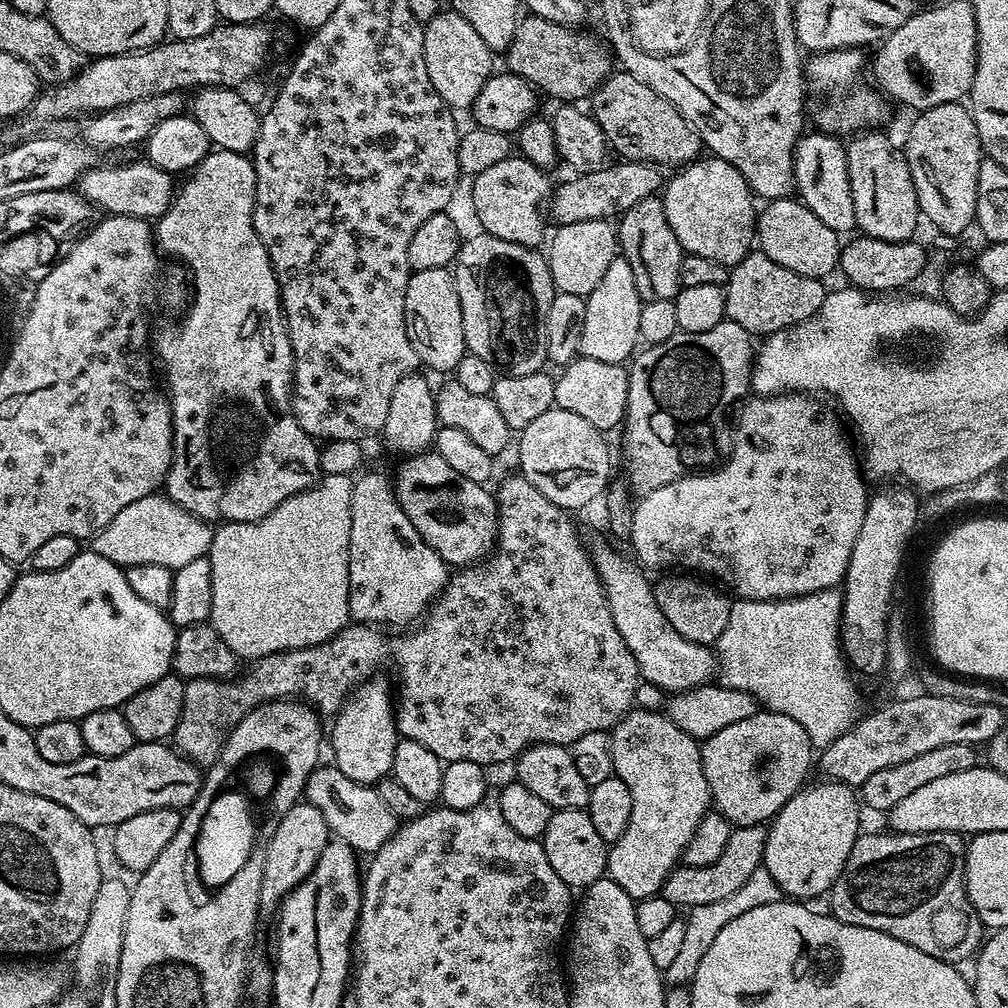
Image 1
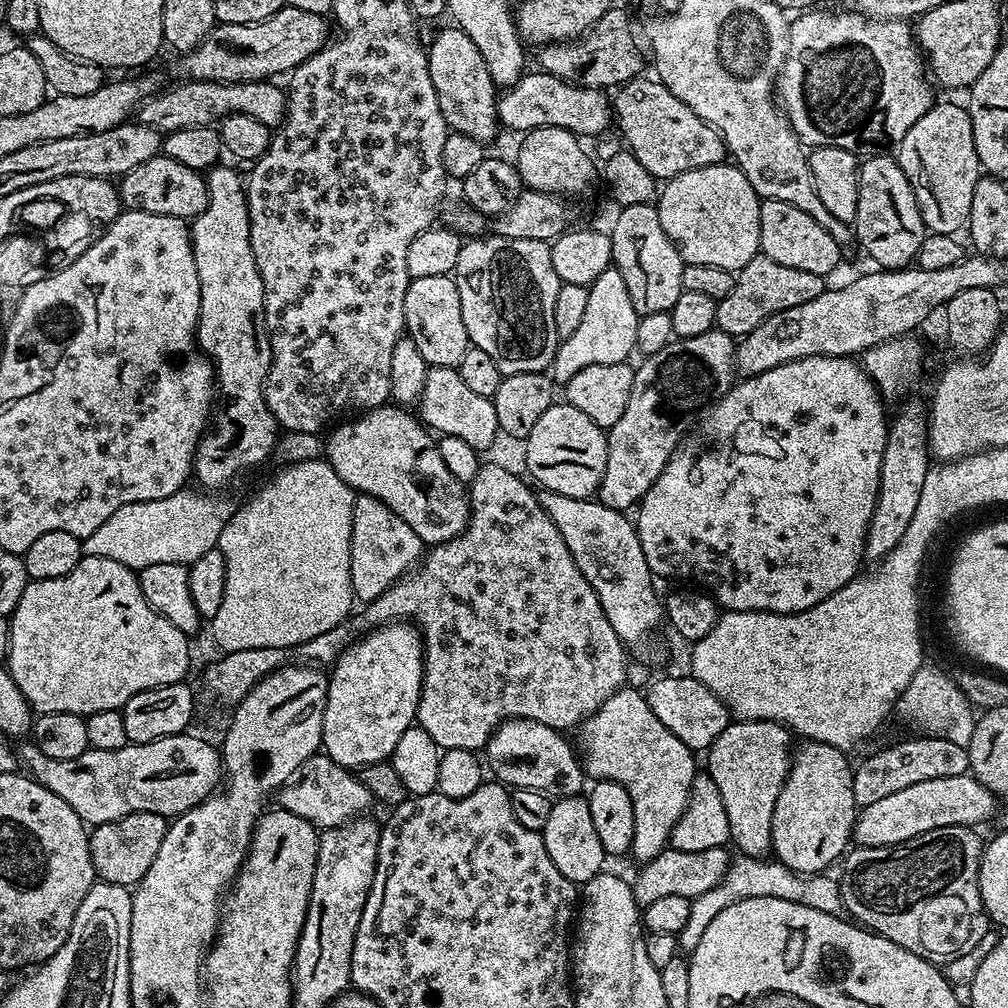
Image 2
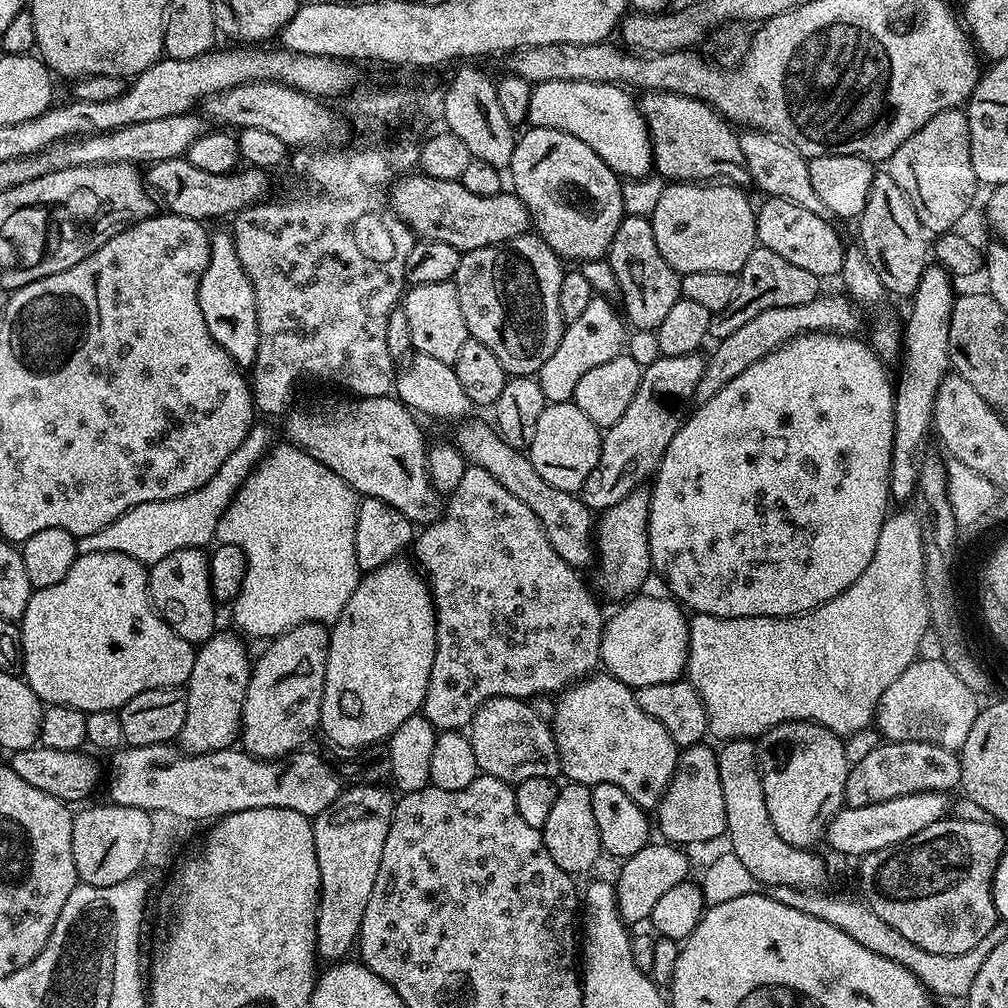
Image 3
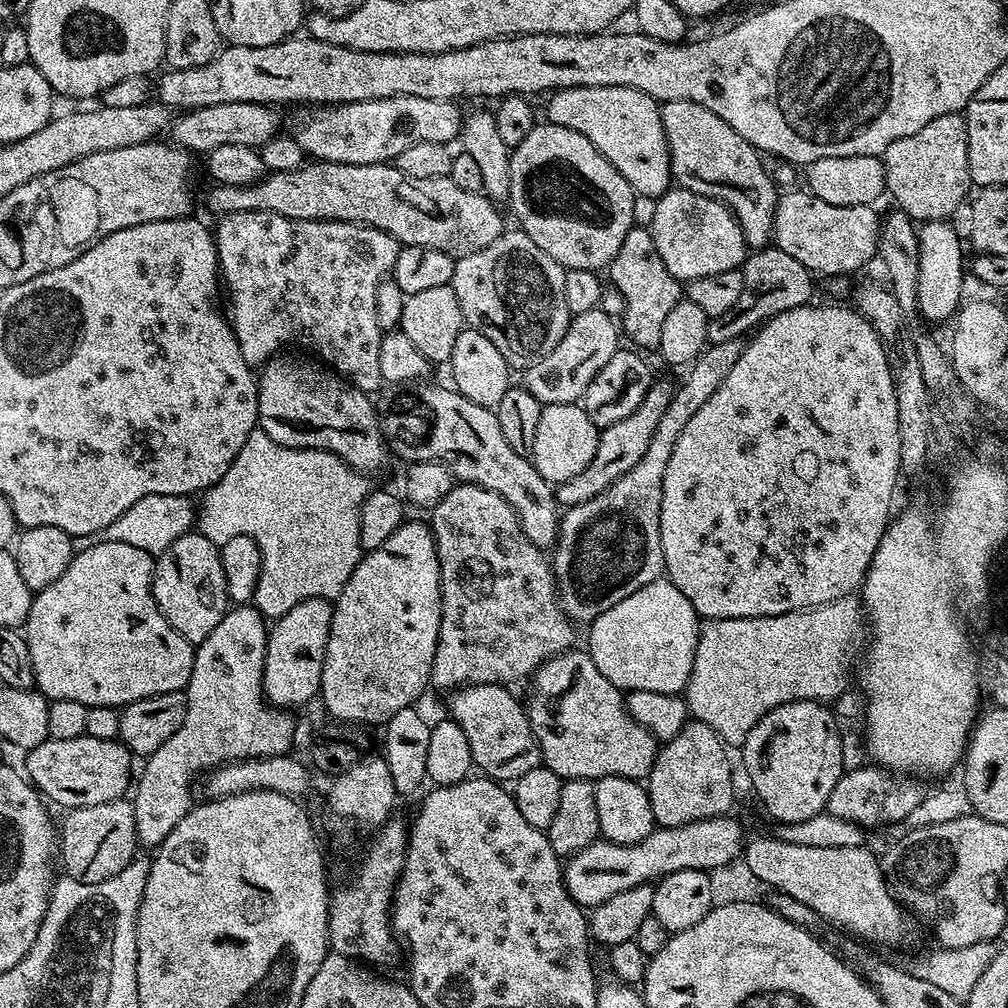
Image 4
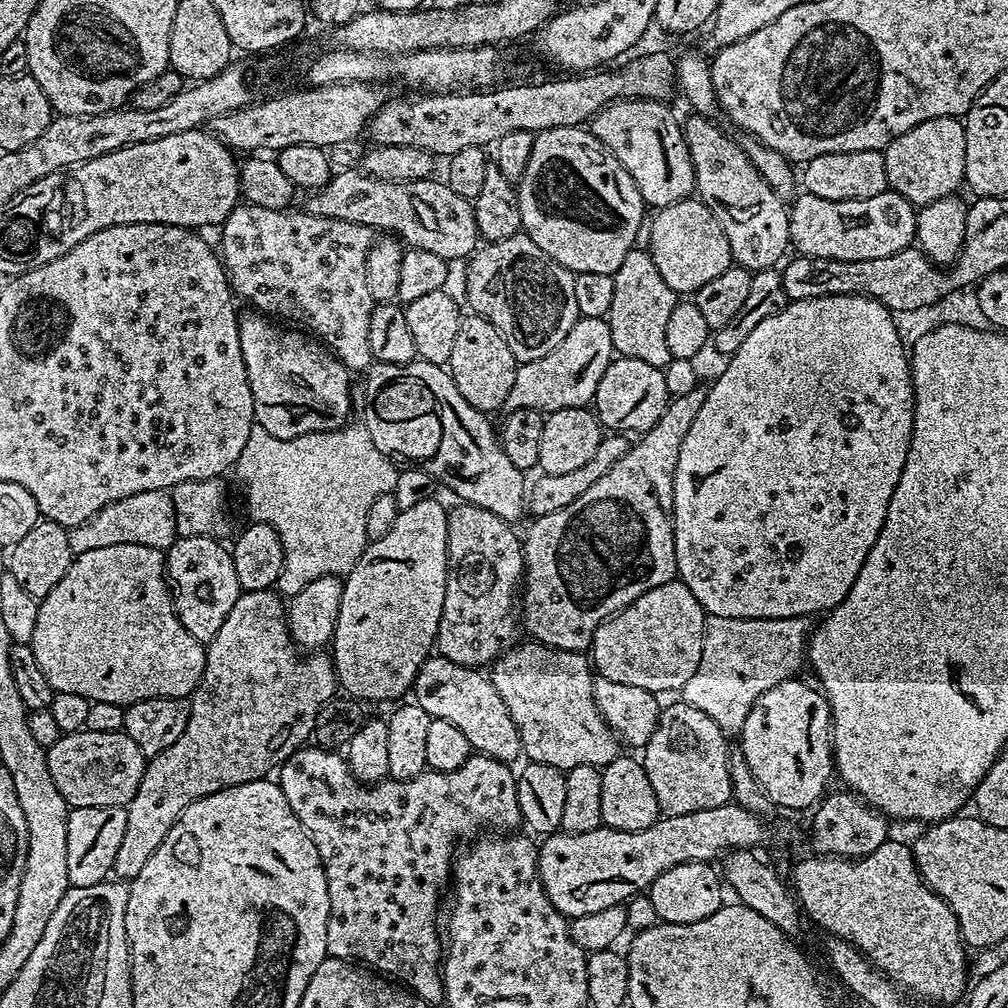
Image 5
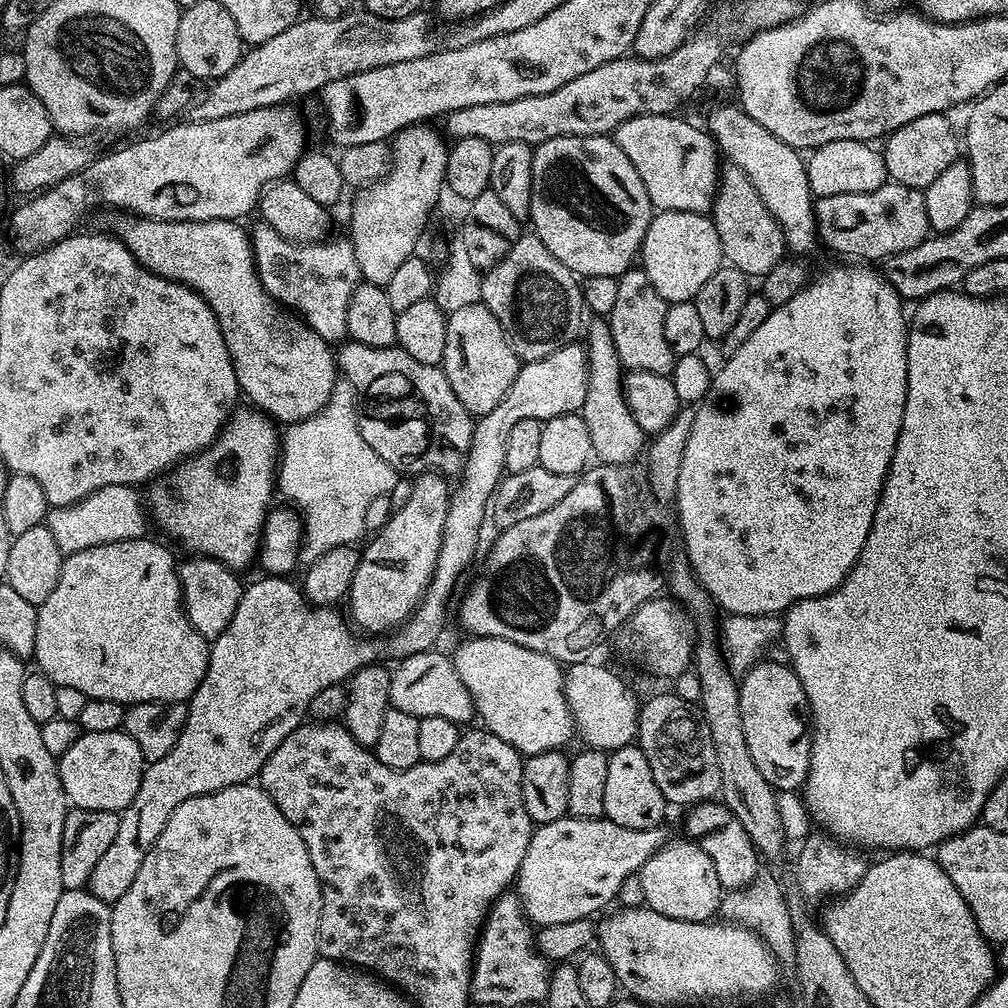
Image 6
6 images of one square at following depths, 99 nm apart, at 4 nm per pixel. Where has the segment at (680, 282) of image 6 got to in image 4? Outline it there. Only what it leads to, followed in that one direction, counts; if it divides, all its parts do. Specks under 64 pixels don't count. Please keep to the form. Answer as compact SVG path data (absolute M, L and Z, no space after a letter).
M679 186L669 187L655 204L650 223L654 246L658 246L666 270L670 270L676 280L706 278L706 274L722 274L722 270L734 270L743 265L750 249L736 215L725 204Z

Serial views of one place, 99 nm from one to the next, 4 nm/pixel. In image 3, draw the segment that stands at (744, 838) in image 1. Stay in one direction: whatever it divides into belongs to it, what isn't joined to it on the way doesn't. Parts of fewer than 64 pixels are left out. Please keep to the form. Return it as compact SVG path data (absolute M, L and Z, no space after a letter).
M649 842L638 854L627 857L620 868L620 877L614 880L616 890L616 905L624 923L635 926L643 922L651 921L652 911L658 898L666 894L678 882L689 879L688 856L683 847L669 844L667 842Z

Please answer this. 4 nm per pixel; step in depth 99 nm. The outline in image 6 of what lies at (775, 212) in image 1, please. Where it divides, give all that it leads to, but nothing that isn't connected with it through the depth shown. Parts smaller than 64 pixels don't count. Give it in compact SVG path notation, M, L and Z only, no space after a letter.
M889 182L862 194L830 194L815 201L816 230L821 245L829 244L844 256L857 256L857 261L882 262L888 256L928 239L926 202L921 189Z

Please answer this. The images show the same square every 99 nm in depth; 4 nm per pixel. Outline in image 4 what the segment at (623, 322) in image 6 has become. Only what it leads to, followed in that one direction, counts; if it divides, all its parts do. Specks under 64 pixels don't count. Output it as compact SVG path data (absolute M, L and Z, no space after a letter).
M633 226L626 238L622 238L622 246L618 246L618 254L614 254L612 263L606 269L606 276L610 284L612 279L617 294L624 299L622 332L626 340L632 343L629 345L640 350L659 349L662 325L666 323L670 310L674 310L682 298L682 284L674 278L674 274L670 274L670 270L666 270L666 262L662 262L658 246L654 246L654 238L647 227Z

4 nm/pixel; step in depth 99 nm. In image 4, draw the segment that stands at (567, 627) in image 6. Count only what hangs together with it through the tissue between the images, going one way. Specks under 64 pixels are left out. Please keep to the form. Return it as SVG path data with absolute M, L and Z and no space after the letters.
M743 339L708 344L700 357L692 361L688 372L681 384L675 385L670 400L670 406L666 406L666 414L662 414L662 422L658 422L658 430L654 430L654 438L650 438L650 446L642 459L631 470L626 470L618 482L606 486L598 498L590 498L590 502L582 502L578 506L567 509L560 518L560 533L556 535L556 543L550 552L552 573L556 576L556 590L564 613L568 619L577 625L588 626L606 613L612 606L628 598L636 590L641 590L647 583L661 579L664 572L664 555L662 554L662 534L660 533L660 511L662 510L662 478L666 478L666 465L670 462L670 454L674 454L674 446L678 443L678 437L682 430L698 414L698 409L710 399L710 394L722 386L726 374L734 362L742 354L745 341Z

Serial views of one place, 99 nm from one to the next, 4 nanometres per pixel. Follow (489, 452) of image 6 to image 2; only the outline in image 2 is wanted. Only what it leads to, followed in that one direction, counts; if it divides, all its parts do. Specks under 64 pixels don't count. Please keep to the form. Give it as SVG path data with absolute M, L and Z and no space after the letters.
M615 266L599 274L587 289L586 311L582 322L578 330L570 334L570 338L557 343L550 365L550 375L560 386L568 384L570 378L574 378L578 370L586 370L586 366L625 363L629 359L628 355L635 350L636 339L640 336L642 317L634 310L634 302L630 302L630 294L626 294L626 282L622 282L622 274Z

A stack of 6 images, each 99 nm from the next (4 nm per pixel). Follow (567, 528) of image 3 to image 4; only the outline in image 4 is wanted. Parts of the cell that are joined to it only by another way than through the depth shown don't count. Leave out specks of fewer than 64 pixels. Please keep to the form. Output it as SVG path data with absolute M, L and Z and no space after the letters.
M416 382L411 385L407 390L400 390L396 396L396 401L389 406L388 409L383 409L382 412L382 428L385 441L393 453L396 452L404 459L404 462L415 462L418 460L437 460L440 464L447 466L452 471L453 477L461 484L477 484L486 490L490 490L494 494L498 494L505 502L512 507L514 514L519 518L522 530L526 534L526 538L530 538L530 542L534 542L534 546L538 546L542 550L548 550L556 543L556 535L560 533L560 518L562 509L556 502L556 493L553 485L549 484L546 478L542 478L542 474L538 474L538 470L532 465L531 459L522 454L514 454L514 449L506 443L506 437L502 434L502 426L498 426L498 418L495 411L491 408L483 408L474 402L470 402L470 398L466 398L460 392L457 392L455 387L447 386L443 388L440 384L428 384L429 382Z

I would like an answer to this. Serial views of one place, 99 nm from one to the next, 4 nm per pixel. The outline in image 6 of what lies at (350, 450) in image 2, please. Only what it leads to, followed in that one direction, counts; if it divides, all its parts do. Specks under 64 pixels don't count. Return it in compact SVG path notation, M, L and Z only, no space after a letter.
M131 214L117 217L111 231L132 251L143 268L194 289L214 310L236 371L238 386L246 400L248 396L249 405L287 426L318 414L322 406L330 403L338 381L333 345L264 289L252 257L252 237L246 228L244 232L243 223L235 220L151 220Z

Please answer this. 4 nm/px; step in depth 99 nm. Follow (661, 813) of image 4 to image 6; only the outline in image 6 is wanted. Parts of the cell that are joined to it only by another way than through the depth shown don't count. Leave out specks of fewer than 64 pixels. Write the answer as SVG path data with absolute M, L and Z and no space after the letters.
M668 692L640 704L640 721L636 727L638 746L642 754L646 754L650 774L654 774L654 782L658 782L658 790L662 790L669 805L701 804L703 800L713 799L720 790L714 742L710 742L710 730L699 707L693 701Z

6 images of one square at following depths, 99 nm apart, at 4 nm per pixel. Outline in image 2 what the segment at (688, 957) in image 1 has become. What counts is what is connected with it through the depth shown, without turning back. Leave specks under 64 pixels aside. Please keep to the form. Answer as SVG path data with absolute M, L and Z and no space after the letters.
M736 854L729 859L728 869L722 882L718 882L718 886L714 886L714 890L706 890L706 894L698 894L692 899L690 918L686 918L686 926L682 926L678 937L679 947L685 953L692 953L694 946L698 946L698 942L702 938L702 930L706 930L706 926L710 926L710 922L714 922L714 918L718 918L718 914L722 910L726 910L726 906L734 906L734 902L746 898L782 898L786 902L798 902L798 906L810 906L810 910L822 910L822 914L834 914L835 916L844 912L844 903L840 897L840 882L835 875L818 872L795 872L775 858Z

